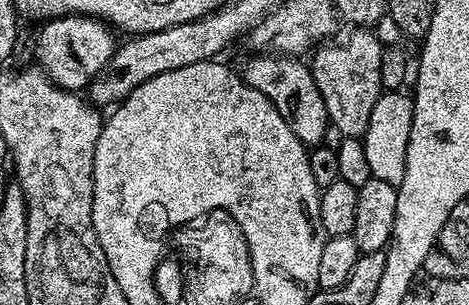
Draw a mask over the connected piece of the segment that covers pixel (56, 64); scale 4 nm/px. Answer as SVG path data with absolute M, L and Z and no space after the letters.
M57 16L40 28L43 29L35 40L34 63L58 88L69 92L86 89L96 76L107 71L117 49L116 33L94 16Z

